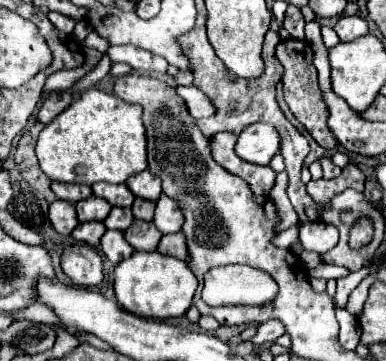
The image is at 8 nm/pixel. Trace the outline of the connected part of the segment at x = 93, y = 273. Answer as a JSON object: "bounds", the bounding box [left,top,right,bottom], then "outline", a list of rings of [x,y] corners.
{"bounds":[62,245,102,287],"outline":[[[70,245],[62,253],[62,271],[80,287],[94,287],[102,281],[102,257],[90,245]]]}

